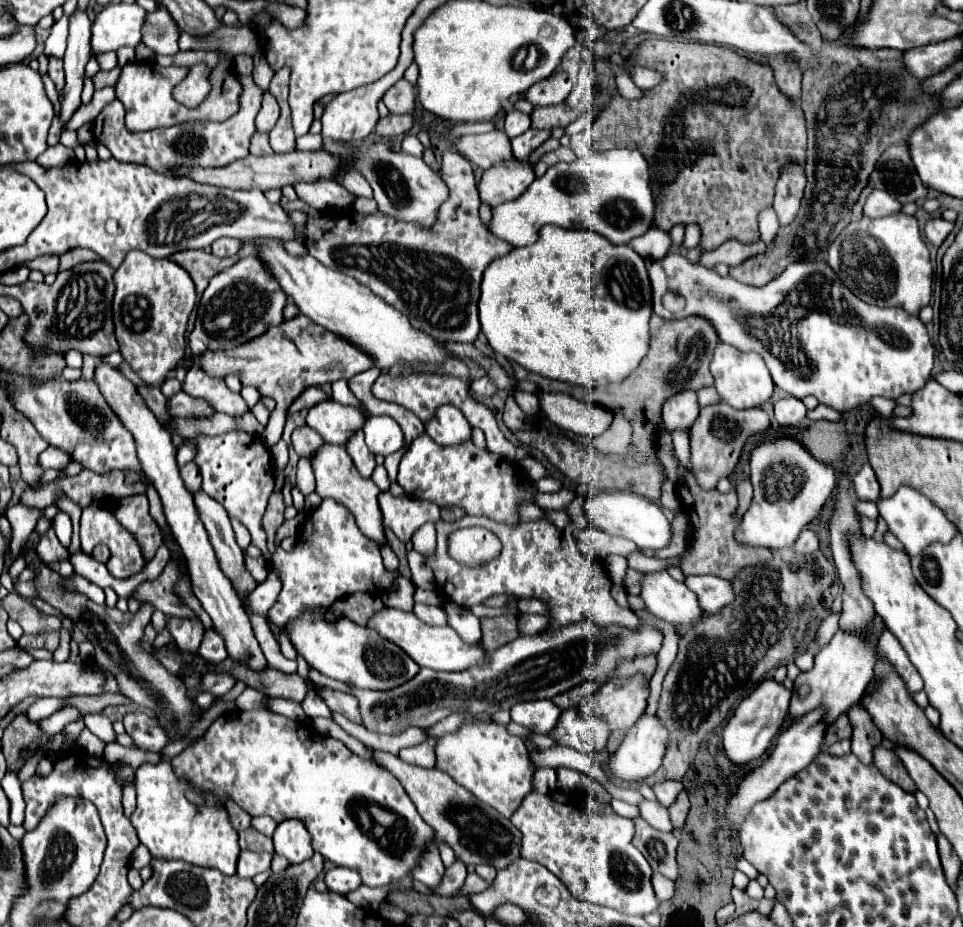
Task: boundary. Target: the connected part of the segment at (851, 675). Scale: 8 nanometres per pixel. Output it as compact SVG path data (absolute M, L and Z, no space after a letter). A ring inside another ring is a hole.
M837 631L833 639L815 655L815 667L807 673L801 673L795 679L793 687L793 697L789 705L789 719L797 721L805 713L813 709L823 709L825 711L825 723L833 723L841 713L845 713L861 695L865 693L869 681L873 679L873 663L875 663L875 653L869 643L865 643L863 637Z

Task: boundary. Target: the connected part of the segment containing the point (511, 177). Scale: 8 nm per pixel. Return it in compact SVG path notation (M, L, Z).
M499 161L483 173L483 179L479 183L481 199L495 207L499 203L519 197L531 185L533 179L535 173L529 161Z

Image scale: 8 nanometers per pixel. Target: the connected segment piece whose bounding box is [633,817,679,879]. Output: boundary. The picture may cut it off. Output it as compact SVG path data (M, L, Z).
M635 817L633 821L635 821L633 843L645 855L653 871L669 879L677 879L679 867L675 861L675 851L677 851L679 839L673 837L673 833L663 833L663 831L653 829L641 817Z

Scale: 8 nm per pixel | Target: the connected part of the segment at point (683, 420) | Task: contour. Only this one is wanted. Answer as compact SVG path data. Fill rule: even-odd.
M681 391L681 395L671 395L663 403L663 421L667 431L673 429L689 431L697 415L699 415L699 405L695 391Z

